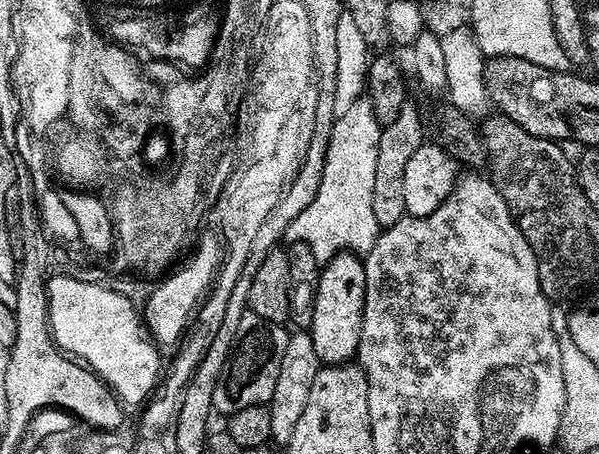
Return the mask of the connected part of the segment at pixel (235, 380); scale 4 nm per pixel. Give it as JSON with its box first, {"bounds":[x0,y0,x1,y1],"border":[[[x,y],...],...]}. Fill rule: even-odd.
{"bounds":[212,311,290,415],"border":[[[249,311],[240,315],[230,350],[214,384],[212,409],[215,414],[229,415],[244,411],[244,407],[270,404],[272,391],[276,391],[276,378],[280,375],[280,362],[284,359],[284,351],[288,351],[290,333],[286,328],[281,321],[264,319]]]}

